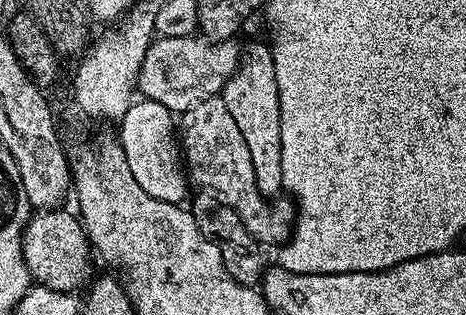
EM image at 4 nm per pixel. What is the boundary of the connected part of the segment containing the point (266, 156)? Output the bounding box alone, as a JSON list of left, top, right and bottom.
[219,42,283,196]

